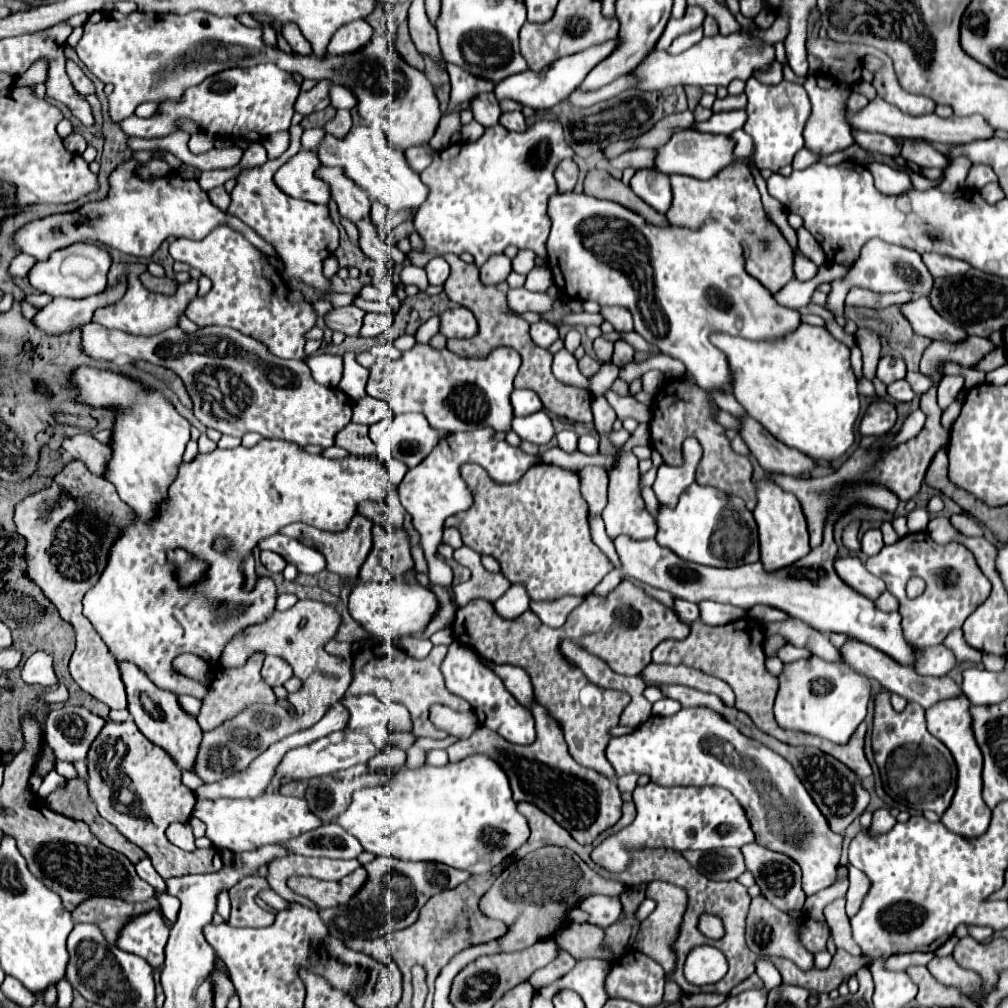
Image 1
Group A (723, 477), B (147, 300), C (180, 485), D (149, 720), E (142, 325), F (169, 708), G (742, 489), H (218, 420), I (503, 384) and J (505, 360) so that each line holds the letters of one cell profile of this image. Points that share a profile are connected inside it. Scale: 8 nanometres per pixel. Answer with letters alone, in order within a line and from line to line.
A G
B E
C
D F
H
I J

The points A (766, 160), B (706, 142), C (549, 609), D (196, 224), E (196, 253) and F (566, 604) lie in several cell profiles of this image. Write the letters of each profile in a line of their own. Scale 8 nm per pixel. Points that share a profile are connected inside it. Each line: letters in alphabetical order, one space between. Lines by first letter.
A
B
C F
D
E

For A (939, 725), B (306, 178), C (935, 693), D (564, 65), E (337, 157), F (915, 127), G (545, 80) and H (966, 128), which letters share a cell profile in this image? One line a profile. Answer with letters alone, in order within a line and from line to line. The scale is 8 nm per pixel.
A
B
C
D G
E
F H

